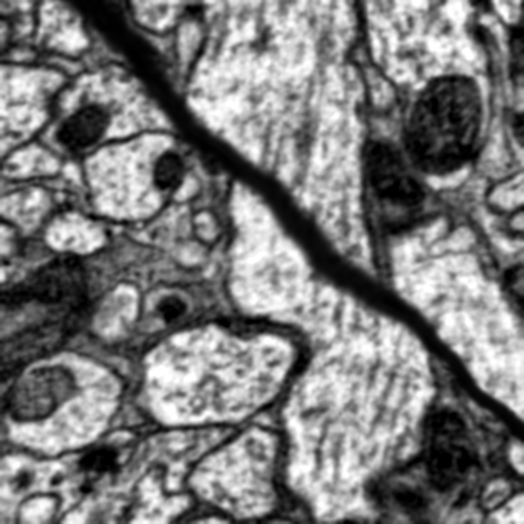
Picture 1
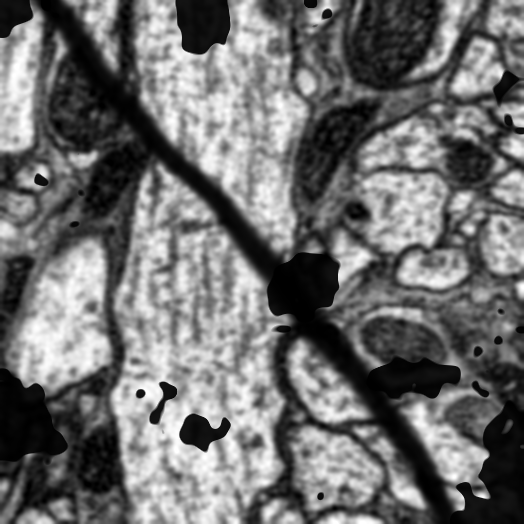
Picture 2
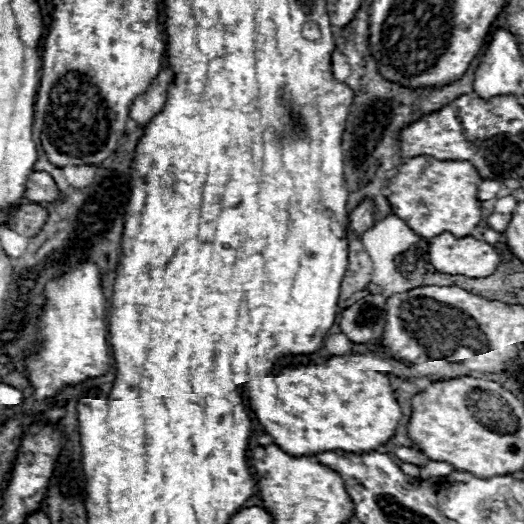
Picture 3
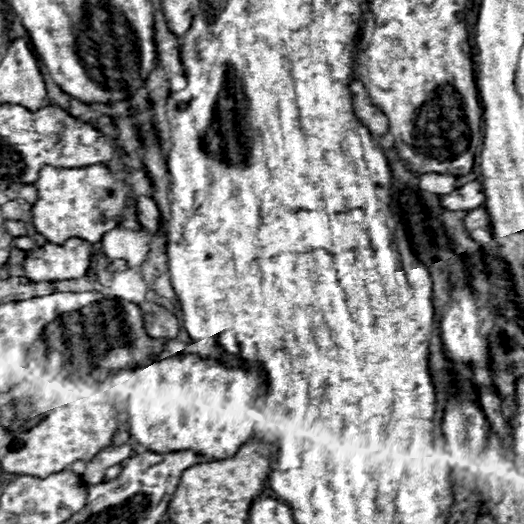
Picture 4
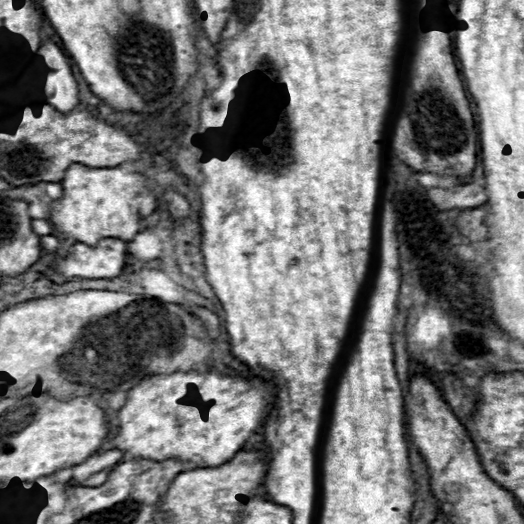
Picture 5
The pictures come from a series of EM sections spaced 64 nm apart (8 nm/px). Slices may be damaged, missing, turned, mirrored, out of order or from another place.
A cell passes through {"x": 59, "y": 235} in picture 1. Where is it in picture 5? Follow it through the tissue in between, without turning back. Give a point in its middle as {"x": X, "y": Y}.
{"x": 91, "y": 262}

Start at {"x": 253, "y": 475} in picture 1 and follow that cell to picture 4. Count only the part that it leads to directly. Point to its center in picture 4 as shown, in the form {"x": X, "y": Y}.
{"x": 213, "y": 498}

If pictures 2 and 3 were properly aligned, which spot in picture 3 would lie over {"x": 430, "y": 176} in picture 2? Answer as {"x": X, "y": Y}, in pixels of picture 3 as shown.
{"x": 459, "y": 164}

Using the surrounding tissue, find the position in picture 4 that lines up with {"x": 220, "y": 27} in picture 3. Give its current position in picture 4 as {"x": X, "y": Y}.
{"x": 298, "y": 31}

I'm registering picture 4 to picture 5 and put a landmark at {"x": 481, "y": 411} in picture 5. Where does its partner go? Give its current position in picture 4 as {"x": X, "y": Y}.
{"x": 510, "y": 407}

